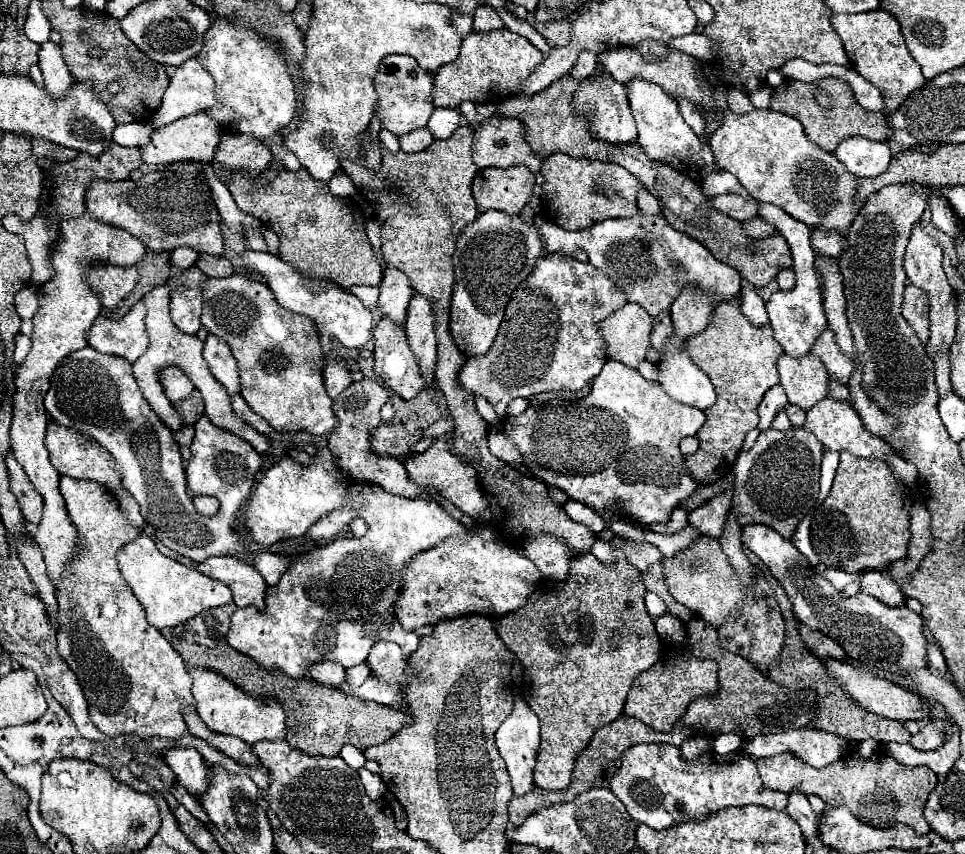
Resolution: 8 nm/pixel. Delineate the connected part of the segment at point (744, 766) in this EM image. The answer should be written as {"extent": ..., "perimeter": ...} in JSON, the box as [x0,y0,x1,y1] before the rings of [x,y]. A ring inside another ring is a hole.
{"extent":[610,745,788,831],"perimeter":[[[634,745],[622,753],[622,767],[610,783],[612,793],[624,803],[630,817],[656,831],[684,821],[706,819],[710,813],[730,805],[742,807],[752,803],[776,811],[784,811],[788,805],[784,793],[764,787],[754,761],[742,749],[724,757],[704,753],[696,761],[684,761],[680,759],[680,749],[672,745]]]}

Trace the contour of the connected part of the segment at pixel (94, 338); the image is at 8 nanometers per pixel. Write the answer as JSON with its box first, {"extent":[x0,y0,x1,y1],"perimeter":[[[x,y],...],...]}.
{"extent":[86,301,148,363],"perimeter":[[[138,301],[134,309],[118,321],[98,315],[86,335],[86,341],[100,353],[118,355],[134,363],[148,347],[148,343],[140,343],[140,335],[144,331],[144,317],[146,309],[142,301]]]}

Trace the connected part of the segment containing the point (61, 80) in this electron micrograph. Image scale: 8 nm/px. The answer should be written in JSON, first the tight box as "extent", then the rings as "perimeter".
{"extent":[38,41,72,97],"perimeter":[[[46,41],[38,49],[38,67],[44,77],[44,87],[52,97],[64,97],[64,93],[72,87],[72,75],[62,59],[60,45]]]}

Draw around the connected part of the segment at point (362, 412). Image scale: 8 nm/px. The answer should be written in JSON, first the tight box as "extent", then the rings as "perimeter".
{"extent":[328,377,438,499],"perimeter":[[[368,377],[346,387],[344,395],[340,395],[334,401],[334,413],[338,417],[339,424],[328,439],[328,449],[336,457],[342,473],[352,477],[352,479],[382,485],[388,493],[400,495],[400,497],[426,495],[430,499],[436,499],[438,493],[434,493],[430,487],[416,485],[408,477],[408,471],[404,469],[400,459],[396,459],[392,455],[376,455],[370,449],[370,429],[376,429],[380,425],[380,407],[388,401],[388,397],[390,397],[388,389],[384,389],[378,381],[368,379]]]}

